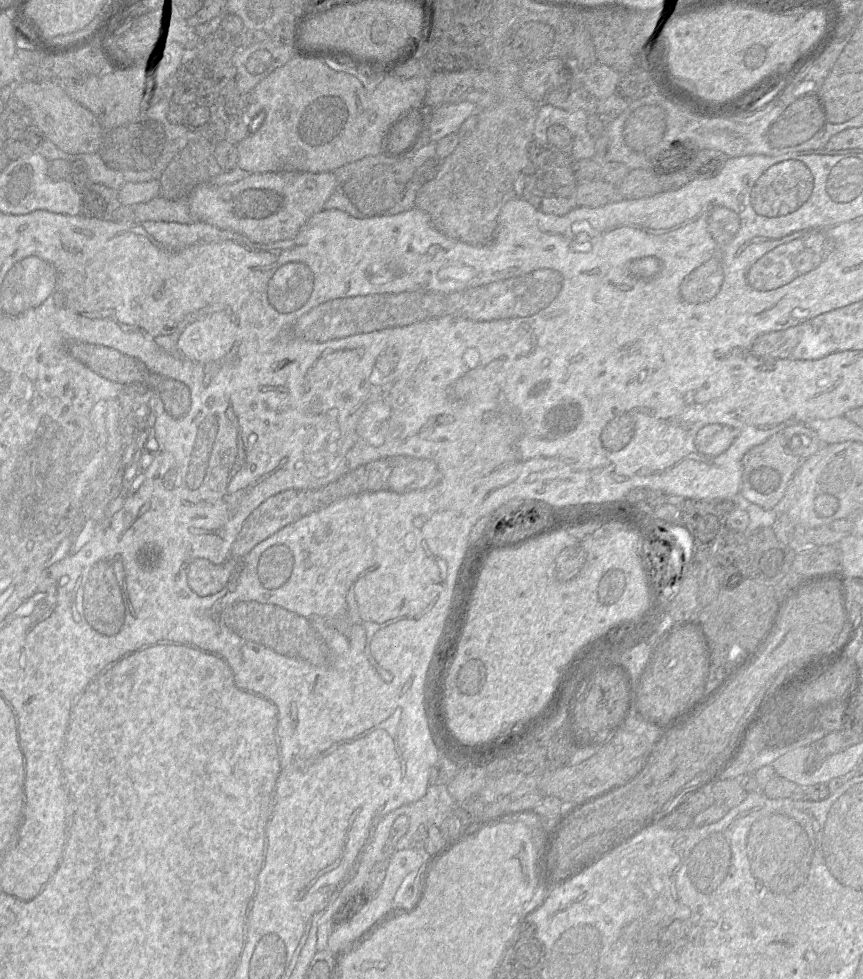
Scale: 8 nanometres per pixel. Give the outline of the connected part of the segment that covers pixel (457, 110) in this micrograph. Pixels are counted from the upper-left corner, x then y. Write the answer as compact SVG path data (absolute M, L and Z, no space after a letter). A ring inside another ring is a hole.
M472 102L448 103L431 110L430 141L437 143L443 137L456 133L462 123L479 110Z

